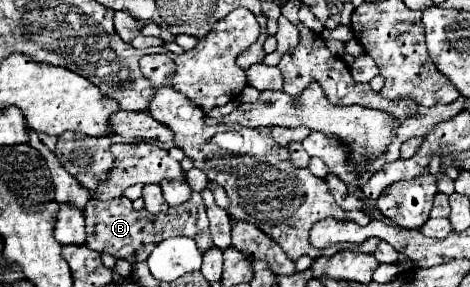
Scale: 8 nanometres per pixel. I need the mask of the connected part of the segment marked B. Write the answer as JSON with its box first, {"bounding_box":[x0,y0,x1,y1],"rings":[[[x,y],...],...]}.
{"bounding_box":[83,167,213,263],"rings":[[[193,167],[191,171],[187,171],[187,183],[191,185],[191,191],[193,191],[191,199],[179,207],[169,207],[167,211],[159,215],[151,215],[145,209],[135,211],[127,197],[117,197],[109,201],[89,199],[89,203],[83,209],[85,223],[87,223],[87,247],[91,247],[93,251],[109,253],[113,257],[125,257],[131,263],[147,259],[147,255],[161,241],[175,235],[193,237],[199,243],[201,251],[209,249],[213,243],[211,243],[211,233],[209,233],[209,221],[205,215],[205,205],[201,199],[201,189],[207,183],[207,175],[203,175],[203,171]]]}

